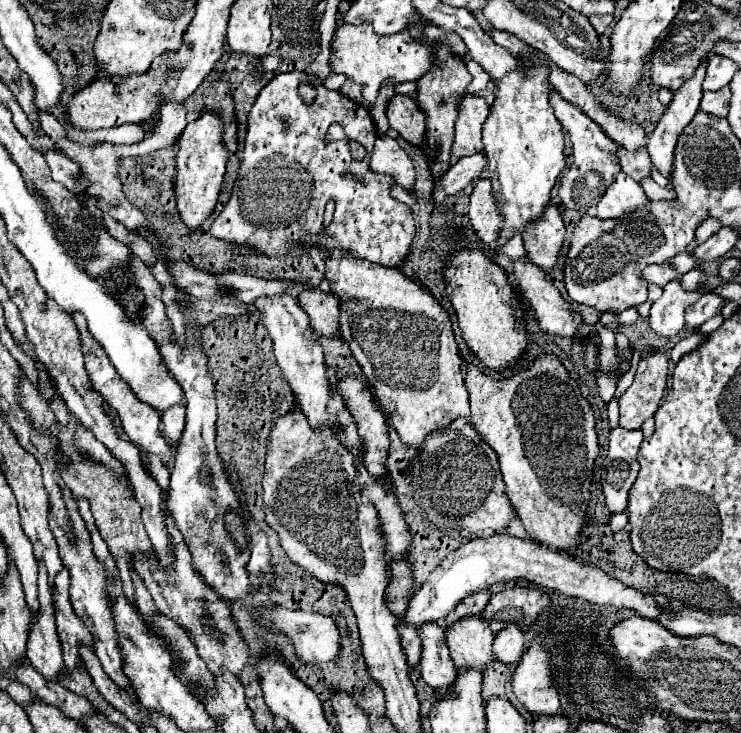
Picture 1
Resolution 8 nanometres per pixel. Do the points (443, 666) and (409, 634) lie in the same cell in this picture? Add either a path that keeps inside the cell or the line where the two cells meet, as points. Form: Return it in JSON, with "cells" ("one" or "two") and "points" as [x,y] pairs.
{"cells":"two","points":[[418,666],[420,663],[422,653],[419,627]]}

